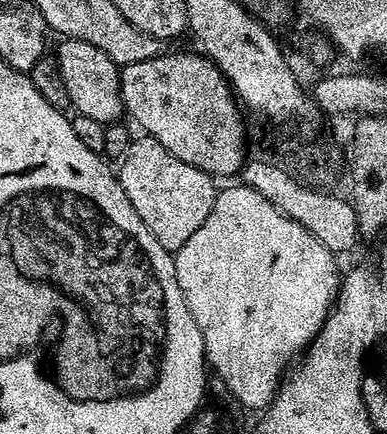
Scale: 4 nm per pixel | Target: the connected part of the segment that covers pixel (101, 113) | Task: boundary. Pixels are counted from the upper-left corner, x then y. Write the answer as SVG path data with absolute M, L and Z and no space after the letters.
M64 38L61 43L54 52L54 59L59 66L62 81L66 84L71 109L76 114L90 116L90 120L98 120L105 124L119 123L126 114L120 91L121 67L116 66L114 60L110 60L110 56L102 52L102 48L86 44L86 40Z

